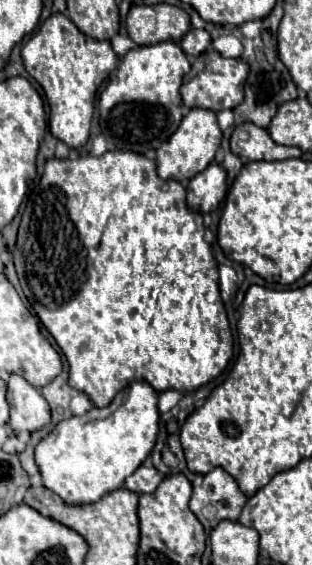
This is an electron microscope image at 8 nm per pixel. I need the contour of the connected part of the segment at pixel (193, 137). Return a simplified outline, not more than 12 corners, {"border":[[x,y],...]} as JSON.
{"border":[[190,109],[158,149],[158,175],[192,179],[214,161],[216,113]]}

